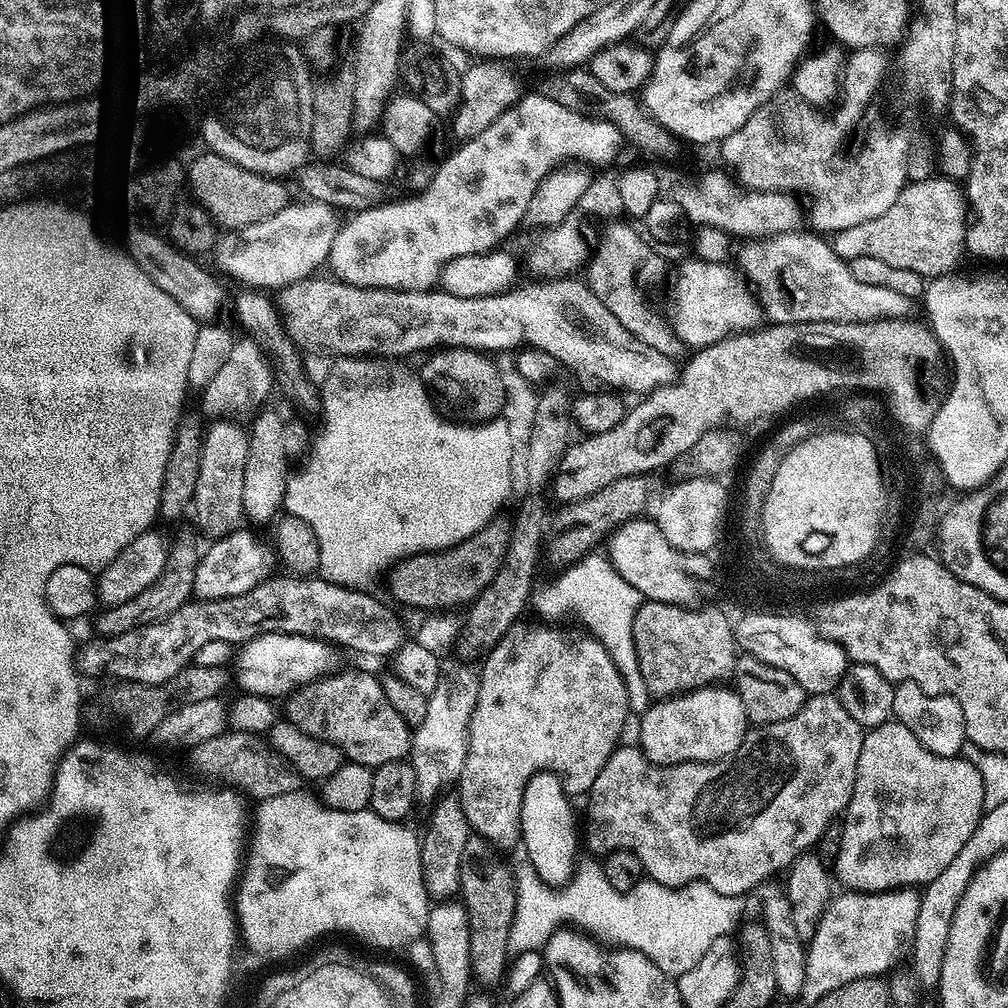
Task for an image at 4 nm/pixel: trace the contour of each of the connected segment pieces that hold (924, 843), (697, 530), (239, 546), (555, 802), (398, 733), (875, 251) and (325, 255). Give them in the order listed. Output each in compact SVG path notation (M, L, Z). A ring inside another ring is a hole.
M890 718L884 724L865 731L862 754L858 754L858 774L854 782L854 790L847 808L842 813L844 829L840 832L840 853L836 856L836 872L834 868L835 879L837 881L840 879L844 883L845 889L853 892L890 892L893 888L916 888L934 882L934 878L938 878L938 874L942 874L942 870L946 870L946 866L950 866L950 862L954 862L958 850L962 850L962 846L966 846L966 838L970 838L970 834L974 834L980 817L986 811L982 774L971 759L964 759L960 756L939 756L926 750L926 746L922 746L922 742L918 742L918 738L914 738L911 730L902 726L900 721L895 718Z
M700 478L696 484L688 484L681 492L672 492L664 501L659 504L654 512L654 519L662 534L666 534L666 542L683 552L698 552L701 554L711 553L711 548L715 546L716 539L720 536L720 523L724 520L724 503L727 500L737 499L738 488L731 484L728 478Z
M237 530L221 540L211 541L206 551L201 555L196 570L192 574L192 591L201 600L221 600L222 598L234 598L238 594L246 594L246 590L254 590L256 586L273 579L276 566L278 567L277 550L271 543L259 540L252 532Z
M539 772L527 783L523 792L520 840L533 866L533 873L553 888L567 886L572 881L578 864L578 828L570 803L571 797L565 791L563 779L557 773Z
M368 672L344 675L322 678L311 689L297 691L287 701L287 719L298 730L338 746L353 765L375 770L386 762L405 759L412 747L412 732L386 698L379 679Z
M936 178L929 188L920 188L908 201L905 199L887 218L862 227L853 235L853 261L878 258L894 266L910 266L918 270L925 281L937 280L951 273L952 268L965 255L964 232L968 229L970 209L965 193L957 181Z
M294 206L287 219L264 235L243 241L224 260L225 270L248 288L275 290L311 277L329 259L331 246L342 225L337 209L318 206L311 210Z

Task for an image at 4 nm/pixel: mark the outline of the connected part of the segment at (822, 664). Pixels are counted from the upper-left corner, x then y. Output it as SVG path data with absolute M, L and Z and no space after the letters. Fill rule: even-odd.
M741 615L734 624L736 643L747 655L758 658L770 666L778 666L813 696L832 694L839 689L840 680L850 667L848 655L842 646L825 640L813 627L799 618Z

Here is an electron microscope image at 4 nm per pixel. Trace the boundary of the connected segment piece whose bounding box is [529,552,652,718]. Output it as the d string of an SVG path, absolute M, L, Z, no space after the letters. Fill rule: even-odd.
M588 553L578 563L565 567L561 571L563 574L552 582L537 581L532 588L529 607L539 615L539 619L546 622L560 622L556 620L568 616L579 620L585 627L584 630L606 649L611 660L618 666L626 683L629 713L639 718L644 716L652 703L652 697L638 668L633 640L634 614L640 608L642 598L638 590L613 570L607 555L598 553Z

